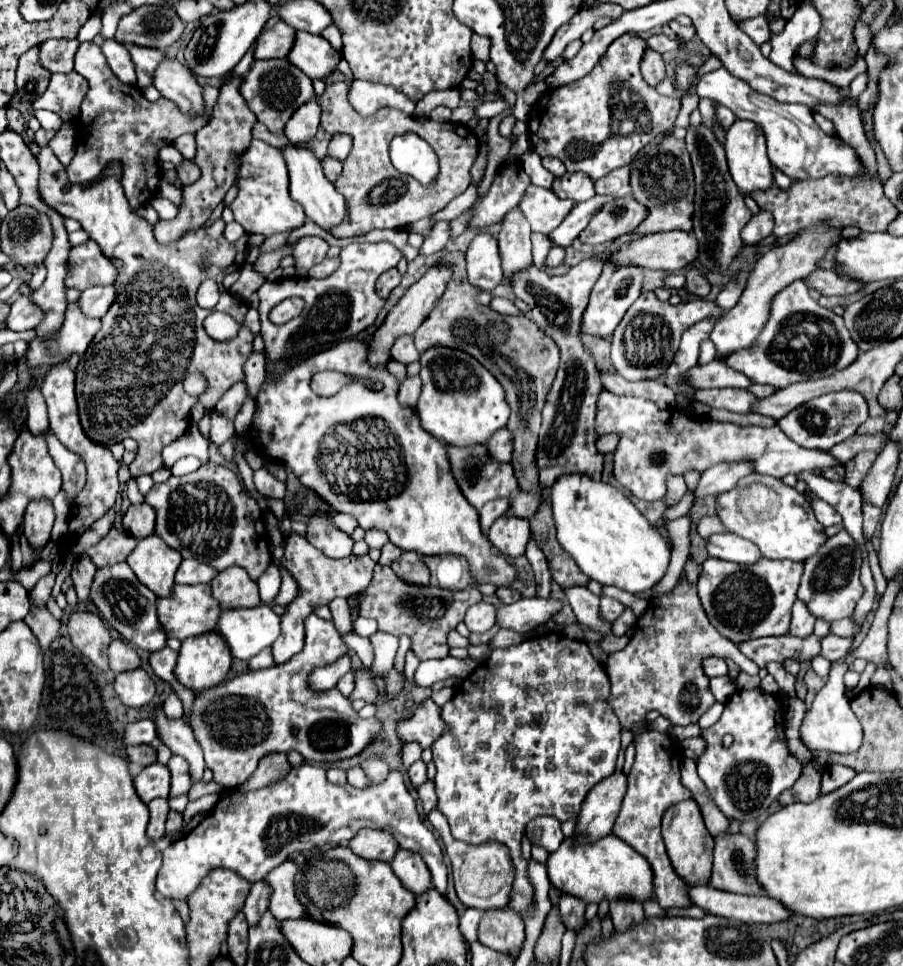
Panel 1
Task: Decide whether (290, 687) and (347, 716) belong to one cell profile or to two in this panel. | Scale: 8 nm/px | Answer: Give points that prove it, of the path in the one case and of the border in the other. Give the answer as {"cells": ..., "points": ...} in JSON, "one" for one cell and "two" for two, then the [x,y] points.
{"cells":"one","points":[[298,688],[331,701]]}

